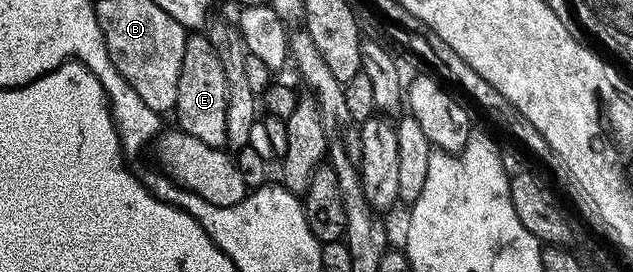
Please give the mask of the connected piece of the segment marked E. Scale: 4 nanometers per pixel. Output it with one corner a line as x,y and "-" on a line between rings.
197,33
190,36
187,49
184,51
183,73
179,83
179,101
175,118
178,119
180,130
193,136
203,143
213,148
226,148
229,138
227,137
227,101
229,100
229,86
227,85
227,75
224,72
223,63
219,59
214,46
211,45
204,34

